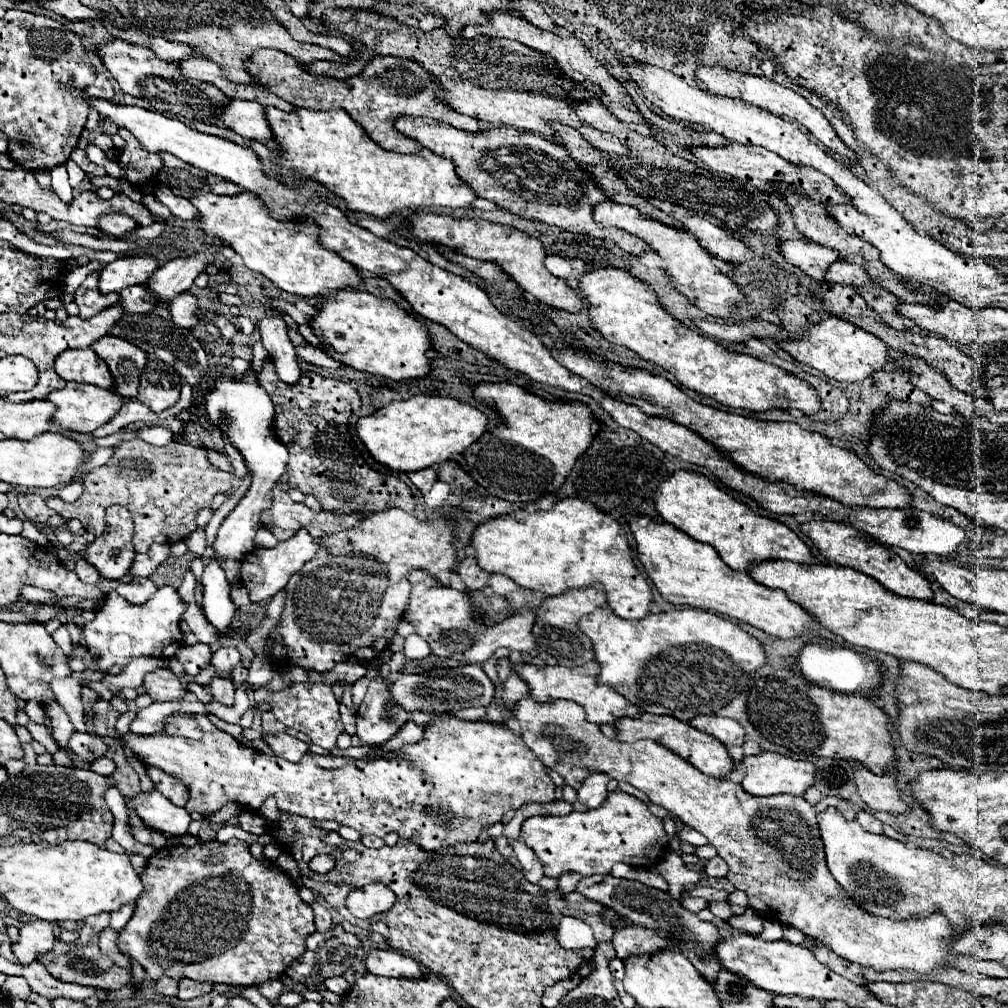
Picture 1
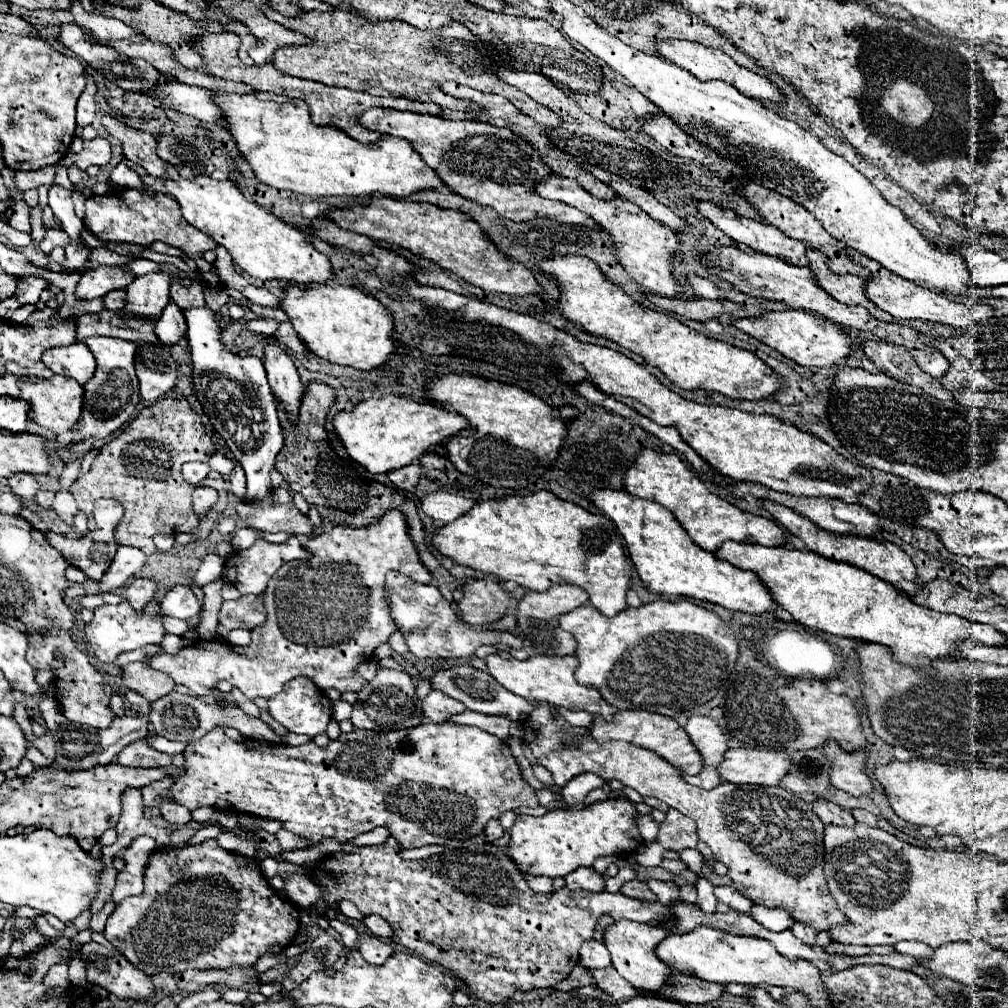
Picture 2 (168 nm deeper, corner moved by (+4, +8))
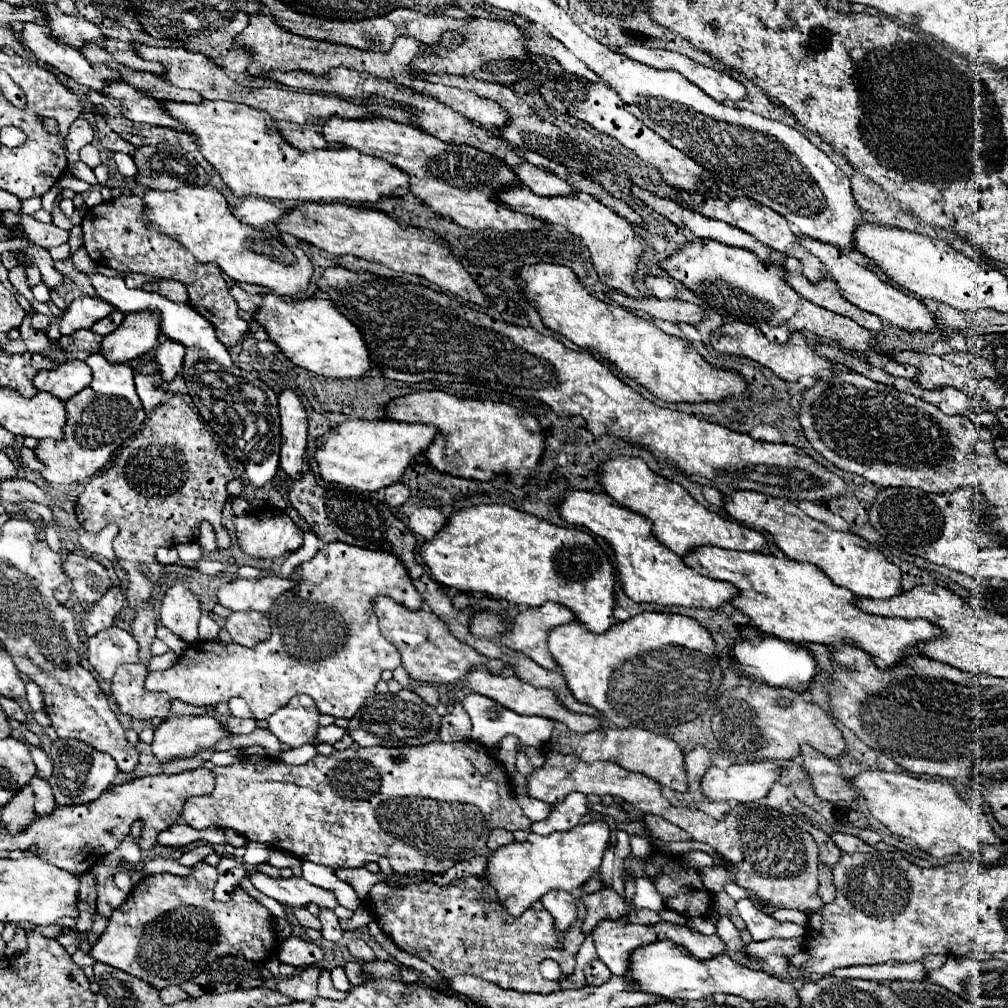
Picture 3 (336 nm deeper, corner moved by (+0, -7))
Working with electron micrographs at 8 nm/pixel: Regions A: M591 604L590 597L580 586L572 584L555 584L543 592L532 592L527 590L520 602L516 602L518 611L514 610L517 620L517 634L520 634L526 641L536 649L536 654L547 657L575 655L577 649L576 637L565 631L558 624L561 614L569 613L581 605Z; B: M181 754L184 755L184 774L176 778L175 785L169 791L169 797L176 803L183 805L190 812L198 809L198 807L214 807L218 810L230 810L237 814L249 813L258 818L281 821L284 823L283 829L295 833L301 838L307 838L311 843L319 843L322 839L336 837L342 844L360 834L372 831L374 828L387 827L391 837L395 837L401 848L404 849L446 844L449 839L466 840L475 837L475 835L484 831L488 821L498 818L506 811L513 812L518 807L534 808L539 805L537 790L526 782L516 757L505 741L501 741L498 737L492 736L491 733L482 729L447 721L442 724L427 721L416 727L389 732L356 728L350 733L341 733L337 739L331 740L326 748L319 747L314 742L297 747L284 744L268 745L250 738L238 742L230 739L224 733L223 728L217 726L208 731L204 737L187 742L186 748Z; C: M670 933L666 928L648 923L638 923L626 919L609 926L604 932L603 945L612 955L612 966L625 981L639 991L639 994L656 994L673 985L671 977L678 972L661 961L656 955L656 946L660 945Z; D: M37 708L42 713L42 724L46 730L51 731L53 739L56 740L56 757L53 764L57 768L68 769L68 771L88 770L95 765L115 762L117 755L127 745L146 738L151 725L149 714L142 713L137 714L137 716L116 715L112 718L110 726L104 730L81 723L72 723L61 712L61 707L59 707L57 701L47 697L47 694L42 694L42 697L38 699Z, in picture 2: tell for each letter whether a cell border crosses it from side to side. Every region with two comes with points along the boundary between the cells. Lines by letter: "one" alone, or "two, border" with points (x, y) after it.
A: one
B: one
C: one
D: one

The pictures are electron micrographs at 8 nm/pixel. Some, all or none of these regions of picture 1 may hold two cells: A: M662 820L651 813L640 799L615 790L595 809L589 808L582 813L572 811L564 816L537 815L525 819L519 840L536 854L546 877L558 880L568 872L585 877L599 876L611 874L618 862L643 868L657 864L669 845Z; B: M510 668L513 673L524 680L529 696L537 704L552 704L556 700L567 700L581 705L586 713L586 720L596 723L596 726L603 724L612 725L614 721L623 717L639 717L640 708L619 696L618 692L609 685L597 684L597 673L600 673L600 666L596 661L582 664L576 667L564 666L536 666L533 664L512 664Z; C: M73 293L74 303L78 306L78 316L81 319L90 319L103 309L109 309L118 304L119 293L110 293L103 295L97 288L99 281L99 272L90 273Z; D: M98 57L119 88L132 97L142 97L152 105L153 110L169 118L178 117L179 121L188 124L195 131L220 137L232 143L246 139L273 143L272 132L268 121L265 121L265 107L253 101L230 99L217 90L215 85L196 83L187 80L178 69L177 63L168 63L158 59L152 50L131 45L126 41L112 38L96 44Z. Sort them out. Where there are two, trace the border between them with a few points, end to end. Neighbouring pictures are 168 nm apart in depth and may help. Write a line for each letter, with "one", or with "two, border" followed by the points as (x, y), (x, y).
A: one
B: one
C: one
D: two, border (230, 100), (222, 103), (210, 120), (213, 123), (220, 122), (245, 139)

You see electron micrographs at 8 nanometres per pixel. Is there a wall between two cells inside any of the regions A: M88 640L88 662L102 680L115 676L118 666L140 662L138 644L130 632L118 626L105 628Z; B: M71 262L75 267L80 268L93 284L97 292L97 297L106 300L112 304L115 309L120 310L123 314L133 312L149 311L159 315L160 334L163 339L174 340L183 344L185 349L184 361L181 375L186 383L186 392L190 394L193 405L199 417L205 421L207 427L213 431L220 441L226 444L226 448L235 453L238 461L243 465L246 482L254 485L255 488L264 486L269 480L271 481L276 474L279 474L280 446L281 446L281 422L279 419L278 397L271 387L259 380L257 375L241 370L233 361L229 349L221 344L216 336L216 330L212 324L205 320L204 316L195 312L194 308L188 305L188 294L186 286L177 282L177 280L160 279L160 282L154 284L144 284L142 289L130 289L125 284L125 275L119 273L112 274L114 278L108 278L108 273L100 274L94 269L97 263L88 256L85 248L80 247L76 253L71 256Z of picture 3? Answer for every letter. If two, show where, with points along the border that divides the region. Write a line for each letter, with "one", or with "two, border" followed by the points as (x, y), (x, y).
A: one
B: two, border (142, 289), (151, 290), (174, 301), (187, 304)

